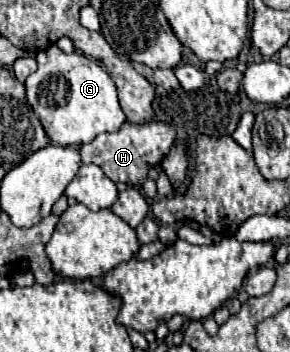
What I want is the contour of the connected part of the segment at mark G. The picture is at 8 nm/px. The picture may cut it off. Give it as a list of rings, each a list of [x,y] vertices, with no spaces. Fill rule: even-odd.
[[[55,45],[37,53],[39,69],[25,81],[27,103],[39,117],[47,137],[57,145],[89,143],[97,133],[119,131],[127,121],[119,99],[115,81],[97,63],[81,53],[63,53]]]

